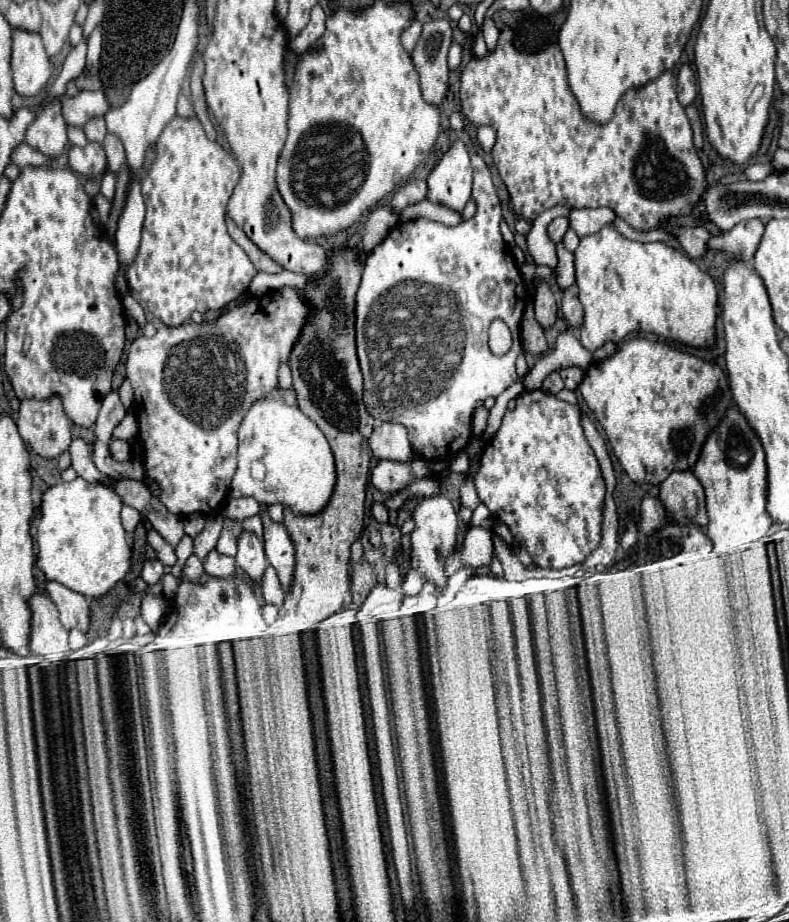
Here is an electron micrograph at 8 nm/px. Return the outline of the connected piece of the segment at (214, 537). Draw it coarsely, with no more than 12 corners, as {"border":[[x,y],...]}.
{"border":[[220,514],[208,518],[194,538],[194,554],[204,560],[216,548],[224,526]]}

